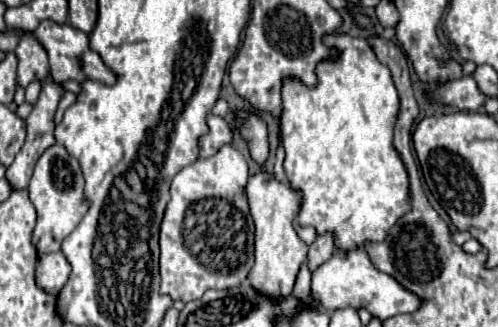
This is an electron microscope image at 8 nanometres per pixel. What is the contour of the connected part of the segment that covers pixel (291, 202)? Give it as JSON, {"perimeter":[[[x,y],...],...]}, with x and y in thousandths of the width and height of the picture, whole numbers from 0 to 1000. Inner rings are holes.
{"perimeter":[[[518,526],[506,538],[498,550],[494,593],[514,691],[510,813],[498,838],[498,856],[506,875],[514,875],[514,887],[522,887],[522,899],[538,899],[538,911],[574,911],[586,899],[598,820],[618,777],[618,752],[594,722],[594,703],[586,691],[586,673],[602,636],[602,593],[590,587],[574,557],[550,550],[542,526]]]}

